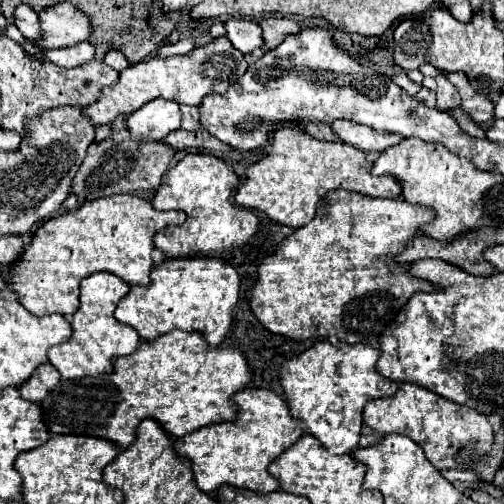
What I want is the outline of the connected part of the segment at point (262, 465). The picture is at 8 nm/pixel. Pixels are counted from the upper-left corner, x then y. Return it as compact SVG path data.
M246 387L236 393L234 401L240 411L232 423L200 427L194 433L174 439L174 447L180 457L188 457L192 461L196 483L206 493L214 493L224 483L260 493L278 491L280 481L270 475L268 467L278 455L282 455L284 449L294 445L304 435L304 425L292 417L288 403L270 389Z

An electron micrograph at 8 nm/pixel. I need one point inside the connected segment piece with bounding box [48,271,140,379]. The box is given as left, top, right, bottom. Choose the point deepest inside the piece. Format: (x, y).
(98, 339)

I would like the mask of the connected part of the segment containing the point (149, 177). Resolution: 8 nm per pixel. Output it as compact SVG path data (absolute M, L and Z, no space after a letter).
M118 117L112 123L112 135L100 143L92 143L88 147L88 155L82 161L74 181L72 193L80 201L94 201L98 197L108 197L116 193L134 193L138 189L156 189L162 181L162 175L168 169L168 163L174 157L174 151L164 143L134 143L130 139L126 117Z

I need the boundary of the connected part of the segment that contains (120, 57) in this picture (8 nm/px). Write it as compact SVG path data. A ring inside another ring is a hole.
M108 49L106 53L104 53L104 61L110 65L110 67L114 67L116 71L122 71L122 69L126 69L130 63L128 63L128 59L126 59L126 55L122 53L122 51L118 51L118 49Z

